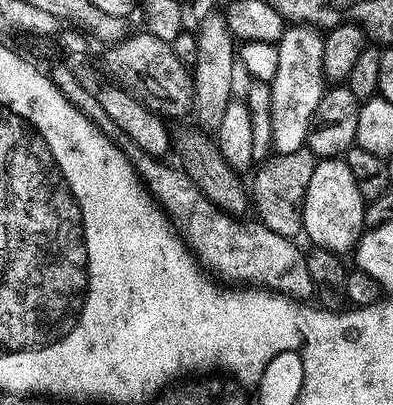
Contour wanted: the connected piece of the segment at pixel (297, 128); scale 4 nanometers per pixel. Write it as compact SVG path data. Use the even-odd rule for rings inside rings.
M296 23L285 28L278 42L278 69L270 82L272 95L273 141L276 153L289 153L305 148L308 128L314 111L326 88L322 55L324 33L307 23Z

